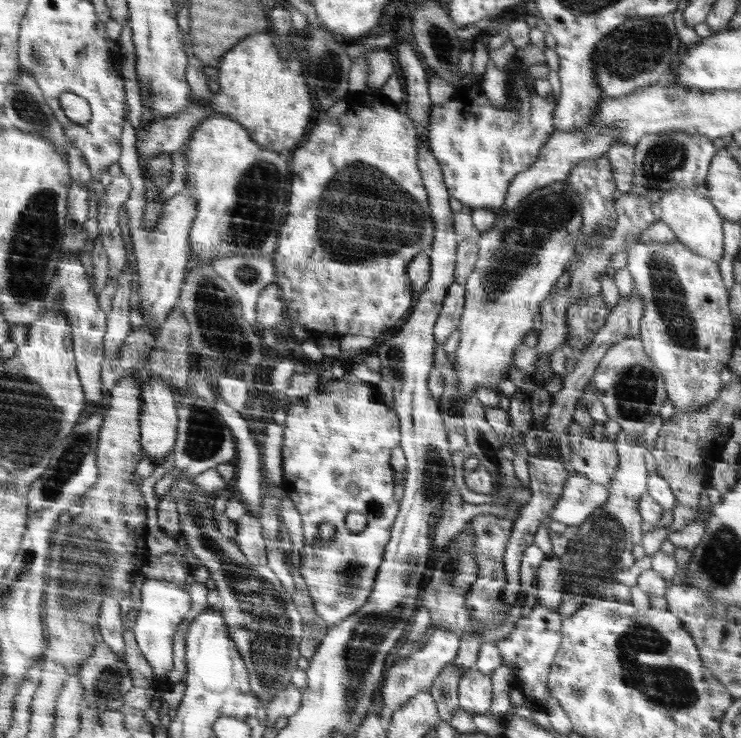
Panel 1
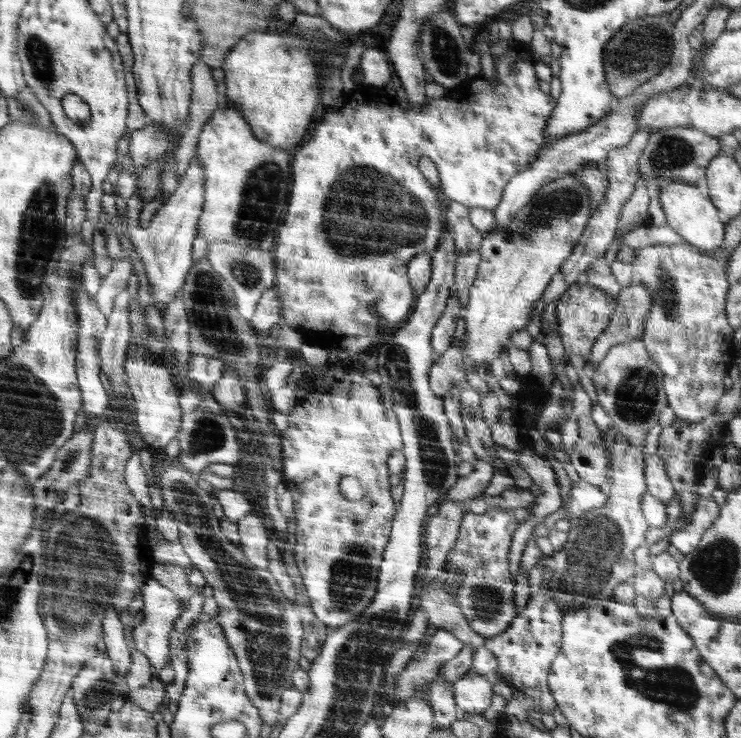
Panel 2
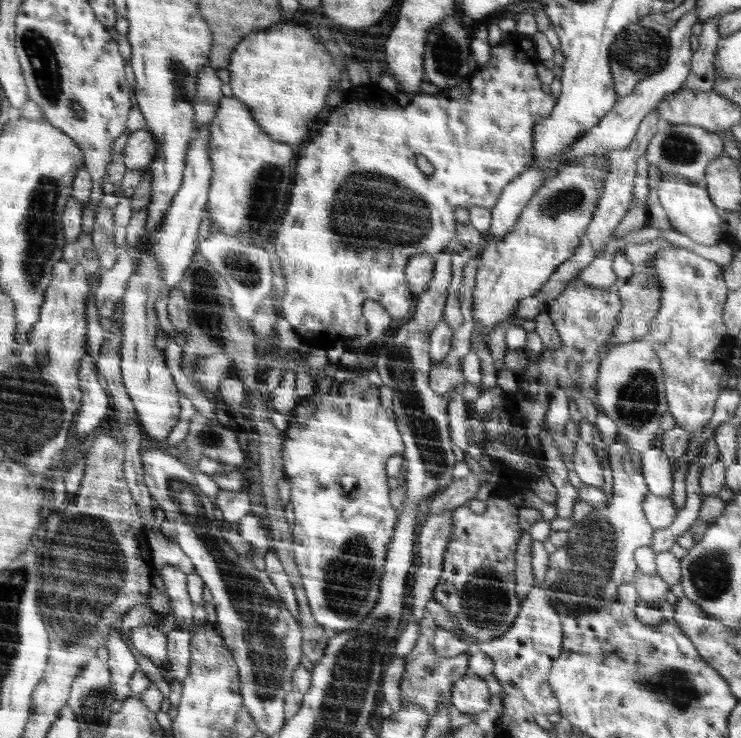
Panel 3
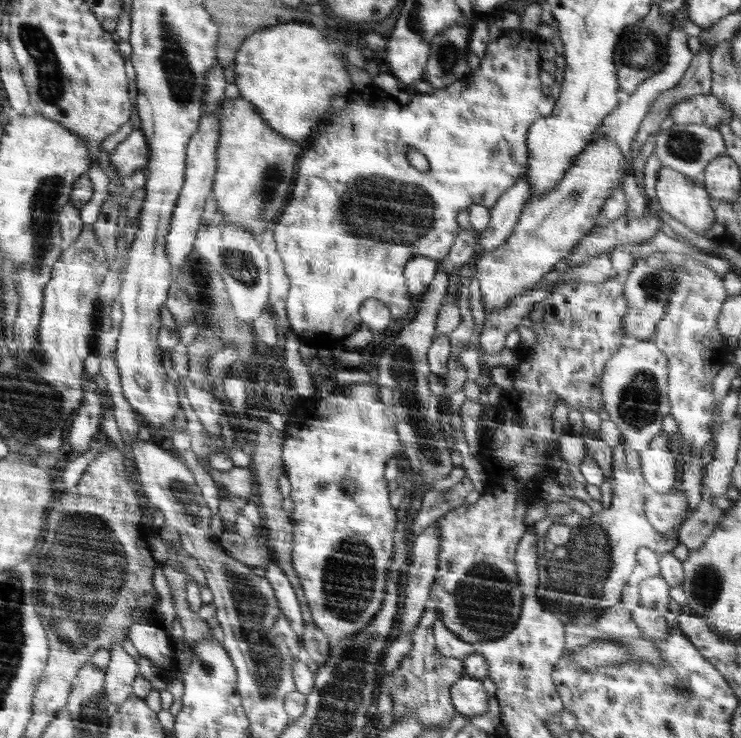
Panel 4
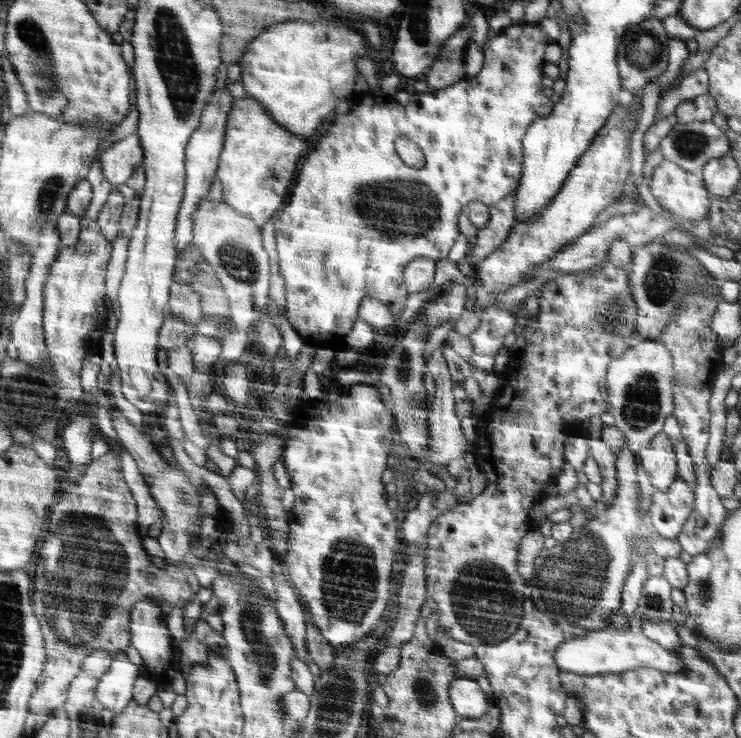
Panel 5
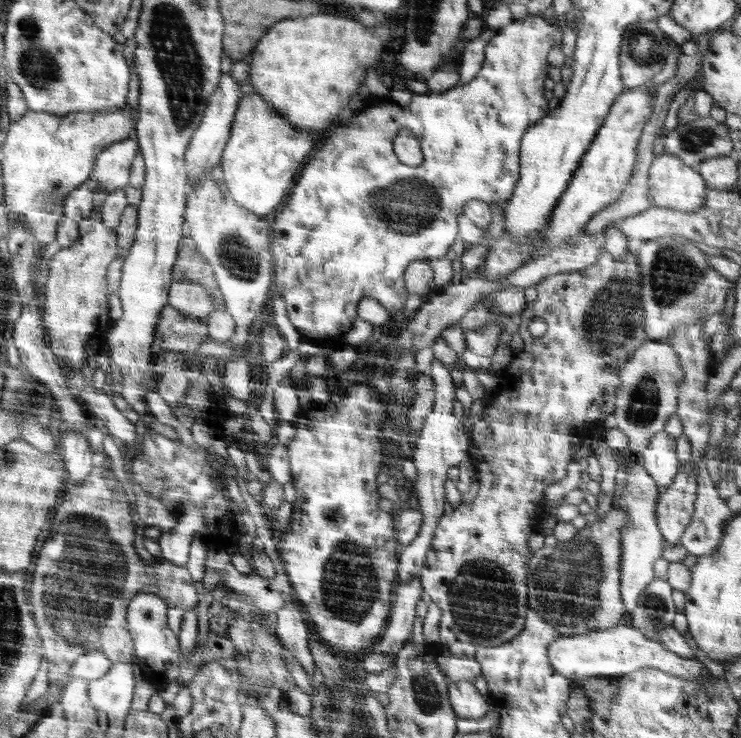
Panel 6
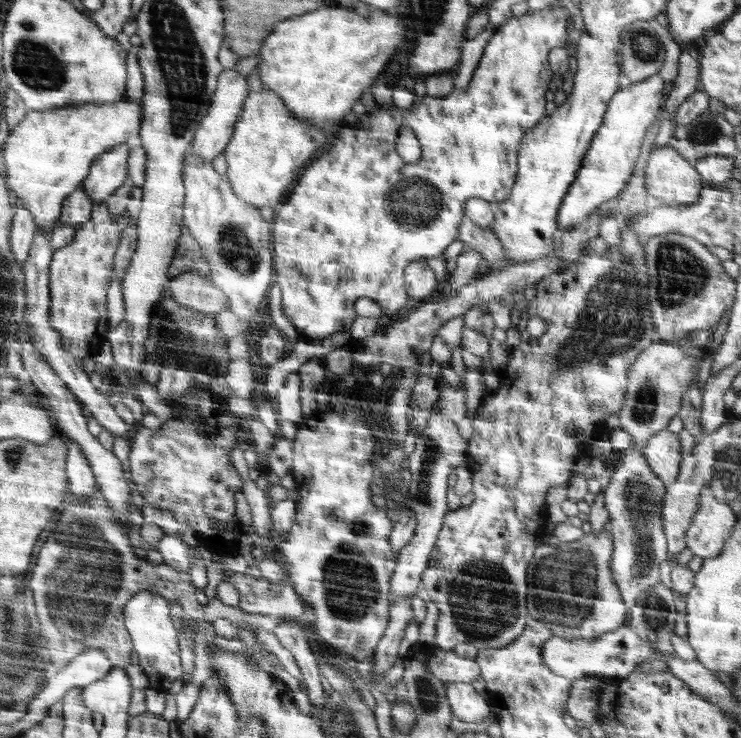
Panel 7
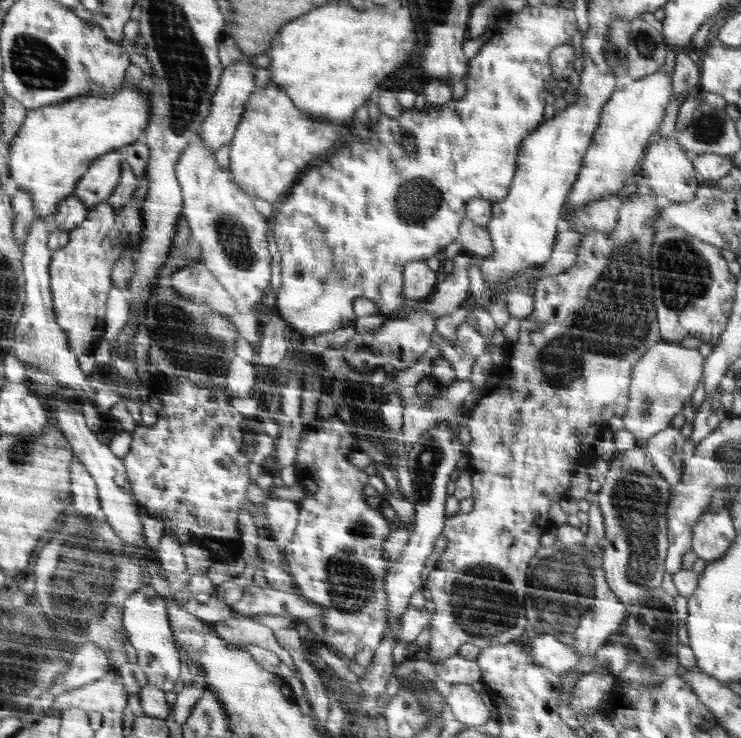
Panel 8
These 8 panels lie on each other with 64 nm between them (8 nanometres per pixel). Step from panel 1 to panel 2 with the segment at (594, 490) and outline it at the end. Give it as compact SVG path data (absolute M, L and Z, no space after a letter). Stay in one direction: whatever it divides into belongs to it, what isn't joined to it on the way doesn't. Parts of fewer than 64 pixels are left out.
M582 479L572 484L572 493L570 493L570 501L568 501L568 511L570 517L567 520L580 520L579 516L592 510L592 508L600 508L607 501L608 492L599 486L594 486Z

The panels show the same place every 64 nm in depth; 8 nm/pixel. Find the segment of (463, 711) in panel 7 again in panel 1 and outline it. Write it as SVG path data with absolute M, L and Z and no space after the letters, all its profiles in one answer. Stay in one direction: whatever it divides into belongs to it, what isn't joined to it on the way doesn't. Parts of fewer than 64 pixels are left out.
M475 667L468 669L460 677L457 699L459 708L468 713L489 712L490 702L492 702L490 676L486 676L483 671Z

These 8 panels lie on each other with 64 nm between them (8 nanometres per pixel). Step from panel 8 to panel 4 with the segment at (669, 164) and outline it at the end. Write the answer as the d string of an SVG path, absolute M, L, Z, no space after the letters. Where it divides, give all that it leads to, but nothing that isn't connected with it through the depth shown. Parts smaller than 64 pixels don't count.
M661 167L657 173L655 189L662 210L682 222L684 226L691 228L696 234L705 236L707 228L715 224L713 200L703 183L682 174L680 171Z

